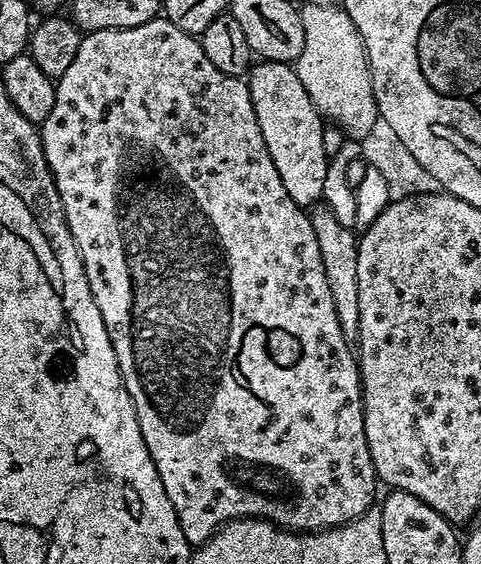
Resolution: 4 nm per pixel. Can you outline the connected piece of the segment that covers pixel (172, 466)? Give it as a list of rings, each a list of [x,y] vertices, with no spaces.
[[[160,16],[141,24],[137,28],[124,30],[92,30],[83,34],[81,44],[77,48],[77,56],[73,56],[73,64],[55,82],[55,99],[49,116],[39,126],[39,139],[45,152],[45,160],[49,164],[49,172],[55,181],[57,192],[61,196],[61,208],[65,212],[65,220],[73,240],[77,244],[77,252],[83,261],[85,276],[89,280],[89,288],[93,292],[93,300],[97,304],[97,312],[101,312],[101,320],[105,324],[105,332],[109,332],[109,340],[113,344],[113,352],[117,356],[119,371],[123,377],[125,388],[133,400],[133,408],[137,412],[137,424],[141,424],[141,436],[145,440],[145,448],[149,448],[149,456],[157,468],[157,476],[161,476],[161,488],[165,488],[165,496],[169,496],[169,504],[177,512],[177,520],[181,524],[181,532],[185,532],[185,540],[193,548],[204,546],[213,535],[228,522],[236,518],[263,518],[274,526],[296,532],[318,532],[334,530],[351,522],[367,510],[372,509],[375,498],[377,479],[373,460],[369,456],[369,444],[365,436],[365,420],[363,419],[363,385],[359,379],[359,363],[352,343],[341,332],[341,320],[337,320],[337,308],[333,308],[333,295],[329,292],[329,280],[325,280],[325,264],[321,260],[321,251],[317,244],[317,235],[306,209],[293,202],[281,178],[277,167],[270,159],[265,139],[261,136],[260,125],[254,112],[250,88],[243,78],[234,78],[221,68],[216,68],[205,56],[202,41],[194,34],[181,32],[177,24],[173,24],[165,16]]]

